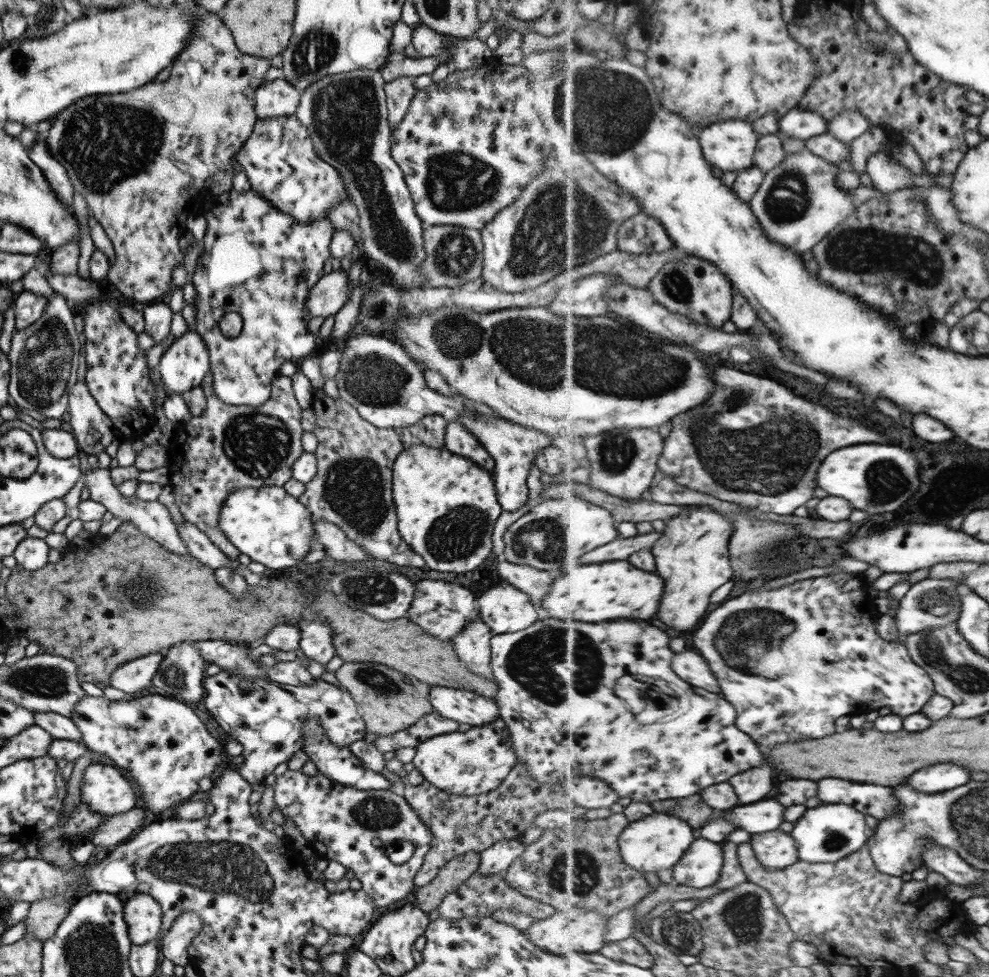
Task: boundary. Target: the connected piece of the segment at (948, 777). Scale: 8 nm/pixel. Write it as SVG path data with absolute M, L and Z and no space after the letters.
M937 764L937 766L929 766L929 768L913 774L913 778L909 778L909 784L919 792L935 794L935 792L953 790L957 786L967 784L969 776L971 776L971 772L961 766Z

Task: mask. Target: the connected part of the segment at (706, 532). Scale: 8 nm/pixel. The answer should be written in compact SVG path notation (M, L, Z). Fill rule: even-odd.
M709 506L695 507L687 516L677 515L665 521L663 536L654 544L657 572L669 582L665 606L661 606L661 620L681 632L693 630L709 616L705 610L711 606L711 594L732 580L733 567L730 545L733 522Z

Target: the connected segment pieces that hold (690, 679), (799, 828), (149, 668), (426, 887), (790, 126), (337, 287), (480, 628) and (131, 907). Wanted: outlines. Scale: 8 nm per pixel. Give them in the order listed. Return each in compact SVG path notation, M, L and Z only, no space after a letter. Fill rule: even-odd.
M687 648L676 654L673 659L673 670L688 683L708 691L720 692L722 690L716 674L712 671L709 661L695 649Z
M822 803L817 807L808 809L808 812L804 814L801 820L794 823L794 827L791 834L796 838L797 841L797 852L801 861L812 862L812 863L834 863L840 861L842 858L849 857L851 854L857 853L857 850L863 849L863 844L867 844L869 828L867 822L865 822L865 814L856 807L849 804L833 804L833 803Z
M163 649L120 664L111 672L109 686L127 694L137 693L147 688L166 651Z
M470 851L448 860L423 886L416 887L416 903L422 912L436 909L443 897L453 892L478 867L478 854Z
M799 106L793 108L786 116L779 121L778 134L784 137L807 139L826 133L828 122L823 120L821 114L817 112L807 112Z
M340 269L322 275L305 295L304 309L311 317L334 315L354 291L355 285L349 288L347 282L346 272Z
M477 616L467 622L451 642L457 658L473 674L494 681L490 667L491 638L489 628Z
M141 891L132 892L122 901L122 915L133 944L145 944L161 936L161 909L152 896Z

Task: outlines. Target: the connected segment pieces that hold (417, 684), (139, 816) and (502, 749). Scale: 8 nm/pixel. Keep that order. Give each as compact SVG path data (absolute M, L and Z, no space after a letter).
M345 662L334 672L334 676L355 703L357 713L364 720L365 734L387 736L406 729L432 712L427 700L431 686L388 666L376 662Z
M137 804L127 812L109 816L94 830L89 842L98 848L112 848L139 828L145 820L145 810L145 807Z
M497 718L465 732L453 731L425 739L415 747L412 763L423 780L435 788L451 794L473 796L496 789L516 765L516 758L505 723Z

